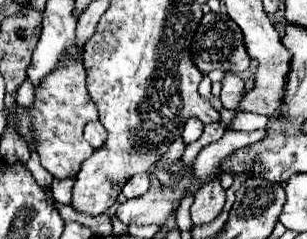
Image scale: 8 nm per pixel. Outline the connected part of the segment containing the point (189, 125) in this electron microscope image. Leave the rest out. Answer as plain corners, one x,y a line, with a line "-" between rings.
196,117
188,119
188,121
186,121
186,125
184,125
184,133
182,133
184,143
192,143
192,141
200,139
202,131
204,131
204,123
202,123
200,119
196,119

